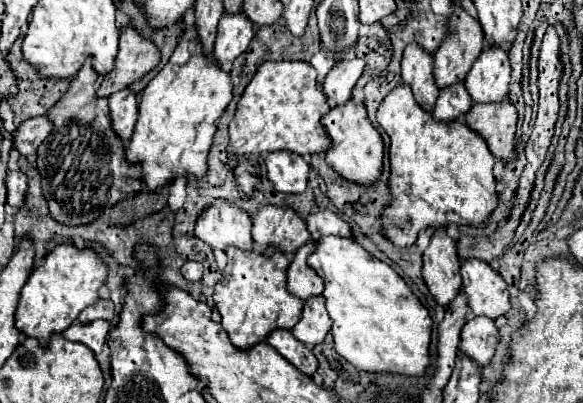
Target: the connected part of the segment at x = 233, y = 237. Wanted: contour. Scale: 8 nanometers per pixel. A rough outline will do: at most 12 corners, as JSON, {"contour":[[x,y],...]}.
{"contour":[[216,198],[194,234],[210,248],[252,248],[250,216]]}

